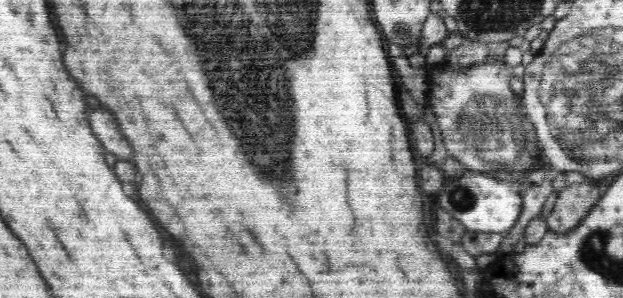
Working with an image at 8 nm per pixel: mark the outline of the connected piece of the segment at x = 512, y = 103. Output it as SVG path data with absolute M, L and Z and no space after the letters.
M487 57L483 62L476 64L468 69L453 69L447 64L433 65L426 68L426 80L428 91L426 94L431 112L435 115L435 120L443 144L446 148L446 154L450 158L458 160L466 166L468 171L485 172L490 176L498 178L519 177L523 182L523 188L527 184L541 184L546 177L546 171L542 168L532 169L535 165L535 158L541 155L536 141L529 140L526 144L523 142L524 131L520 126L520 112L515 100L515 93L511 89L512 68L508 67L504 61L499 61L495 57Z

